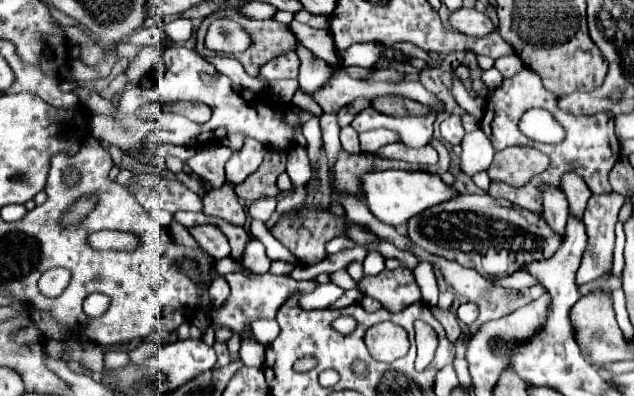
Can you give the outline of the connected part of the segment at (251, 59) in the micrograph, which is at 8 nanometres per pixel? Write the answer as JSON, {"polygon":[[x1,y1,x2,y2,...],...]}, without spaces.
{"polygon":[[249,17,237,19,237,23,241,23,251,33,253,45,245,53,233,55,233,57,241,57,241,65,245,67,245,71,251,77,257,77,259,69,267,61,271,61,287,51,295,51,299,45,297,37,289,29,289,25,283,25,283,23,277,23,271,19,255,21]]}

